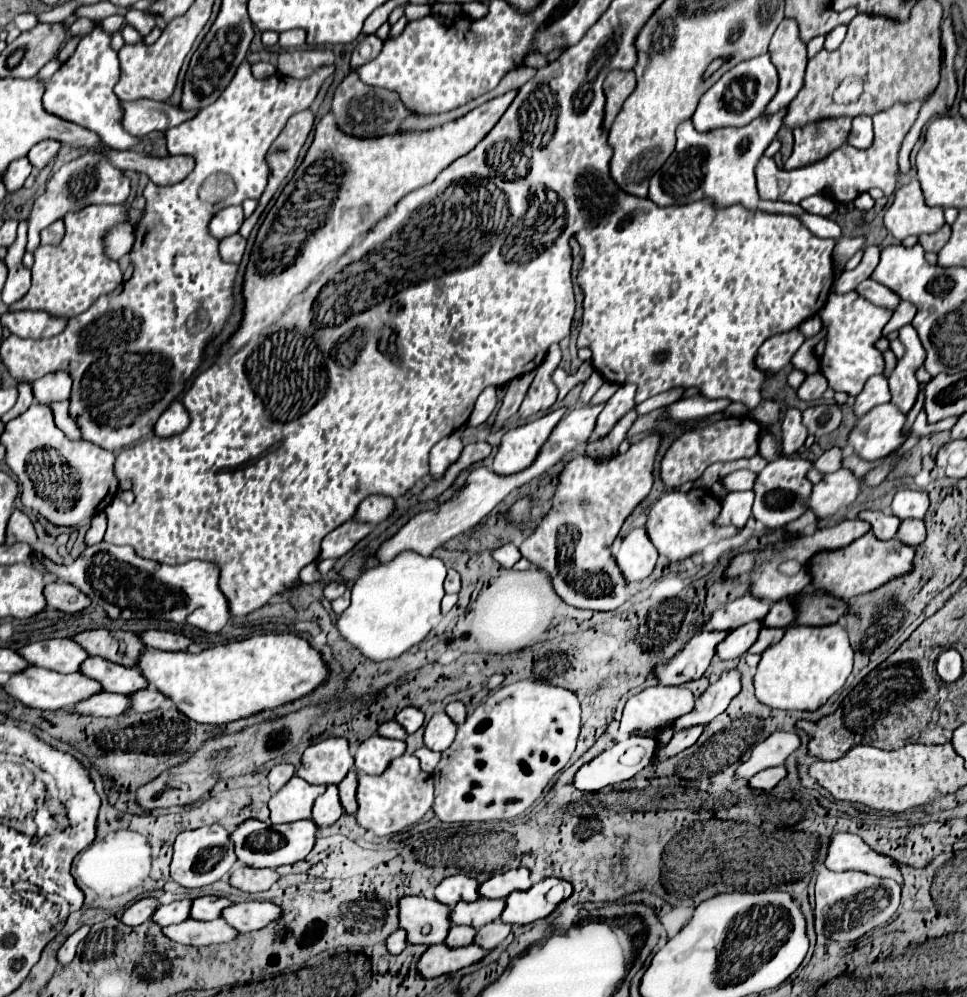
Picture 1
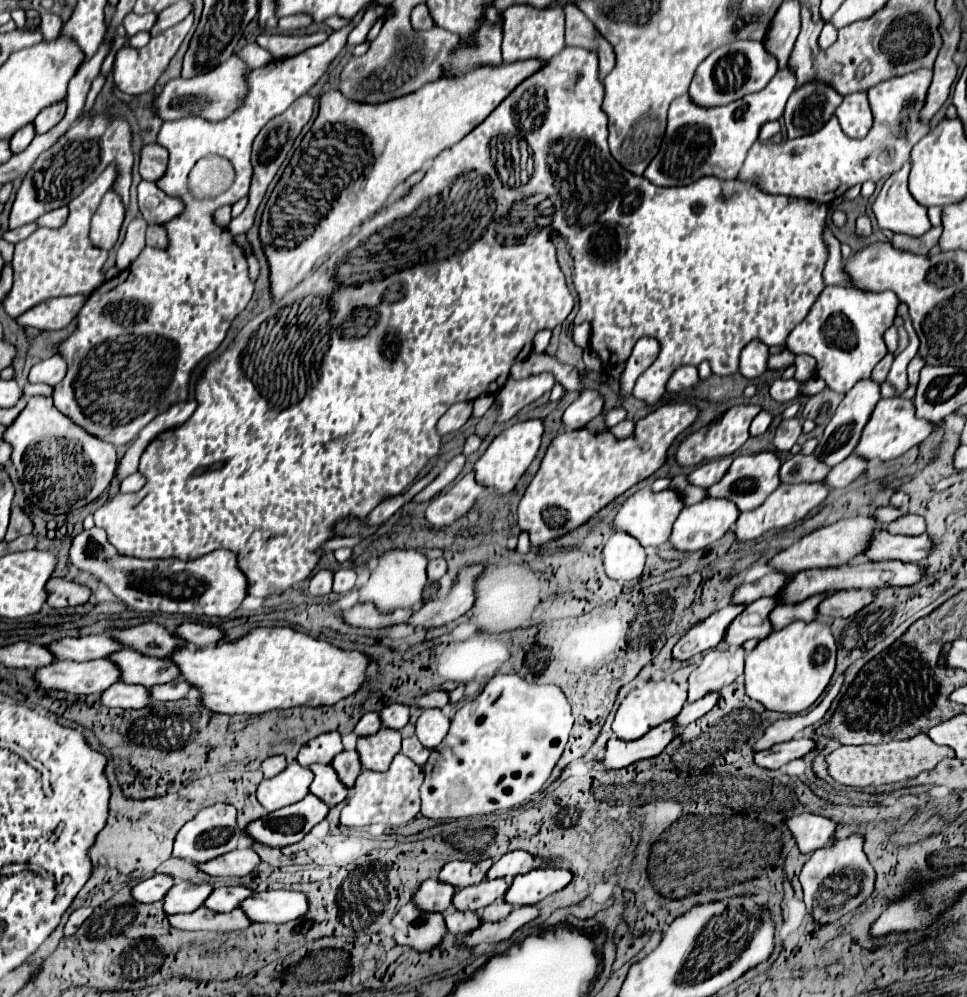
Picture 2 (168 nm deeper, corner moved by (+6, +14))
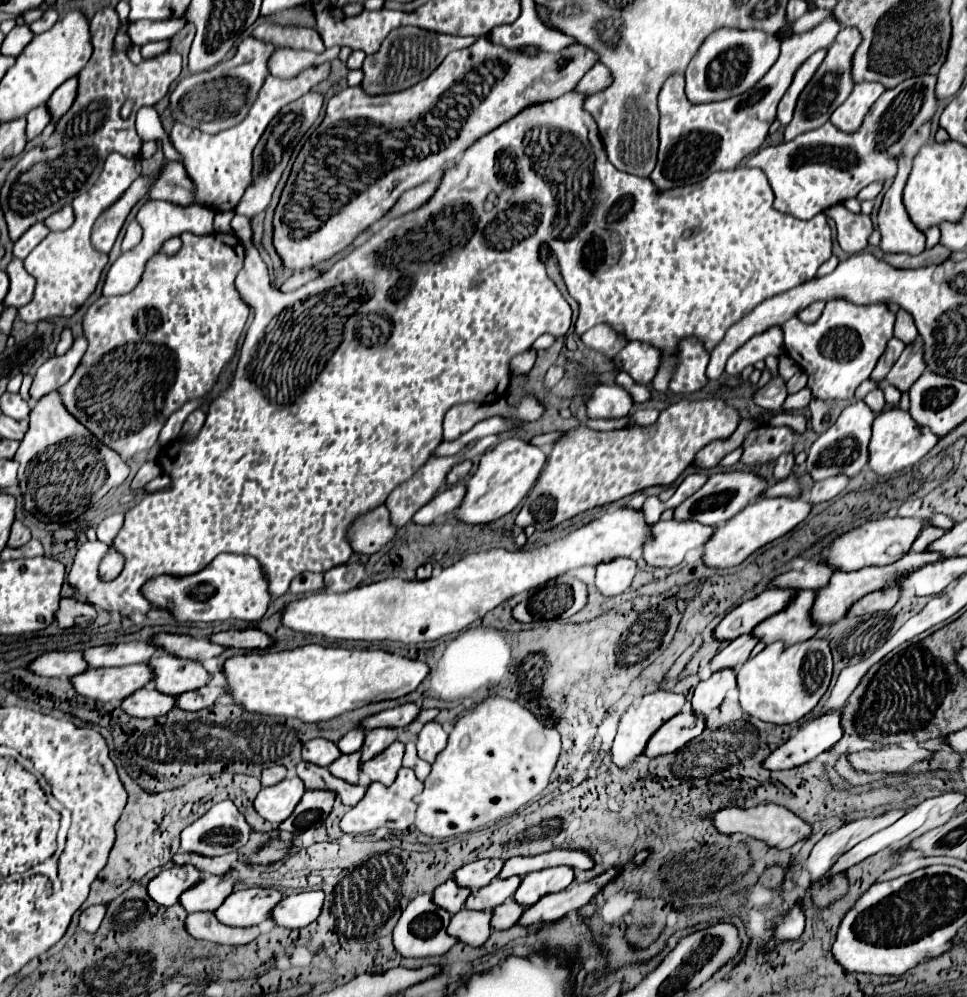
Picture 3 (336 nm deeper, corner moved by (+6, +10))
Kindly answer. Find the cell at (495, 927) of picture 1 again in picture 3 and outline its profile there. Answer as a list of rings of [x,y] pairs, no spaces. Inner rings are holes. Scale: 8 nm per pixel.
[[[516,901],[502,903],[492,913],[492,927],[496,927],[496,929],[510,929],[510,927],[514,927],[516,921],[520,919],[522,911],[524,911],[524,907],[516,905]]]

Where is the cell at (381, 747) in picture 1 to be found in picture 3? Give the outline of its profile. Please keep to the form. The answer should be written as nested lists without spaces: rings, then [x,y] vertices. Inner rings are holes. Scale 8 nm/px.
[[[394,741],[388,749],[384,749],[384,753],[380,753],[380,757],[362,763],[362,773],[370,781],[392,785],[398,769],[402,767],[402,755],[404,755],[404,743]]]

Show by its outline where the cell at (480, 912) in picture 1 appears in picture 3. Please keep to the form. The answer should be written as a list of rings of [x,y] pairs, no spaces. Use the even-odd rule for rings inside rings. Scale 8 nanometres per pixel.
[[[520,877],[510,879],[494,879],[486,887],[480,887],[470,893],[466,899],[466,909],[494,909],[502,905],[506,899],[510,899],[520,885]]]

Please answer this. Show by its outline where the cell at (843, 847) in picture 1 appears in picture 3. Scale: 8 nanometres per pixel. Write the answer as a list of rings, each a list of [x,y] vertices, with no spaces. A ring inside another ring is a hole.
[[[758,805],[758,807],[750,807],[750,809],[740,809],[740,807],[728,807],[722,809],[718,813],[712,815],[716,827],[720,833],[742,833],[742,835],[750,835],[754,839],[760,839],[764,843],[768,843],[770,847],[776,849],[788,849],[800,841],[806,841],[812,833],[810,825],[800,819],[798,815],[794,815],[792,811],[788,811],[786,807],[780,805]]]

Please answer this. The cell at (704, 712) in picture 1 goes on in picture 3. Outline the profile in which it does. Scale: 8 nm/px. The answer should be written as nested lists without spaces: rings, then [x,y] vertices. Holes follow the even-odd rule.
[[[740,635],[738,639],[730,641],[728,647],[724,647],[720,653],[716,653],[710,661],[710,671],[716,673],[720,669],[738,669],[740,665],[744,665],[750,657],[750,651],[754,649],[754,645],[758,643],[756,637],[752,635]]]

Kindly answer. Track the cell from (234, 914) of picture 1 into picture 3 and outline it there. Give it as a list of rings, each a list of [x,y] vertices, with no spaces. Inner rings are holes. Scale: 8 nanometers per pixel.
[[[304,891],[298,895],[284,897],[280,899],[280,905],[276,905],[276,909],[272,911],[272,919],[280,927],[306,927],[320,915],[322,901],[322,891]]]

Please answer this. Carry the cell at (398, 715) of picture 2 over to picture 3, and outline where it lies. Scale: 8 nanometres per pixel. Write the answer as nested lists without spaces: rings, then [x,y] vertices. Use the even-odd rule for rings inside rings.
[[[370,729],[362,747],[362,761],[368,761],[382,753],[390,743],[398,739],[398,729]]]

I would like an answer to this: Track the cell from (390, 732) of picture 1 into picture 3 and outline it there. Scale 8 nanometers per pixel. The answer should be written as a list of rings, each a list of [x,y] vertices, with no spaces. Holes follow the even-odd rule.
[[[356,727],[356,729],[348,731],[348,733],[338,741],[338,749],[340,749],[342,753],[354,753],[354,751],[360,751],[362,745],[364,745],[364,737],[366,737],[364,729]]]

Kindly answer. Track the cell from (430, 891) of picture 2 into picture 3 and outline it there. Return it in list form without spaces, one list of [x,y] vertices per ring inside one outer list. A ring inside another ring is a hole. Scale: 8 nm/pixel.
[[[448,879],[446,883],[442,883],[440,887],[434,889],[432,901],[438,907],[442,907],[442,909],[446,909],[448,913],[454,915],[454,913],[458,913],[464,907],[464,901],[466,901],[468,895],[470,895],[470,889],[458,887],[454,879]]]

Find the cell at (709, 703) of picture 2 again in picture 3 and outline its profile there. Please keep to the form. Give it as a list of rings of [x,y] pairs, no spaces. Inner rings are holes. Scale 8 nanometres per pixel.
[[[722,669],[712,677],[698,683],[692,697],[692,713],[706,715],[712,709],[718,709],[726,693],[736,687],[736,673],[732,669]]]

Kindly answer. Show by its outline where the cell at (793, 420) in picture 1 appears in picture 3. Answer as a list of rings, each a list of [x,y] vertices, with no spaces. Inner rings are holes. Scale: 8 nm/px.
[[[784,453],[784,457],[778,457],[774,467],[774,477],[784,479],[794,469],[794,453]]]

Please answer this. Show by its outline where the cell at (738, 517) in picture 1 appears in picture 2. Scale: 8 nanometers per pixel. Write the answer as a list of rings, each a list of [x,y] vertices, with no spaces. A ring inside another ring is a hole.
[[[700,501],[680,511],[668,541],[676,551],[700,551],[718,541],[736,519],[738,509],[732,501]]]

